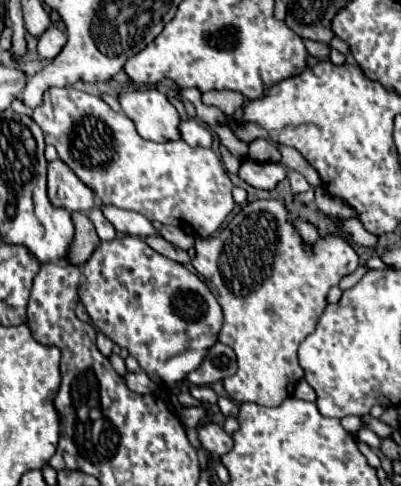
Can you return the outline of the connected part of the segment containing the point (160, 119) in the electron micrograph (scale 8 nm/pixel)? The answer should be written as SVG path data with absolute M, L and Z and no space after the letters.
M156 88L124 92L120 104L124 114L136 124L142 138L152 142L180 140L178 110Z

